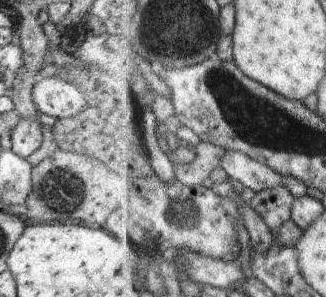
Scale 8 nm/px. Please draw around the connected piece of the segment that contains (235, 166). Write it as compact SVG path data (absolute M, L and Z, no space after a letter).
M228 150L222 167L230 178L238 180L256 193L282 187L289 188L298 198L310 193L309 186L299 178L286 176L239 150Z

